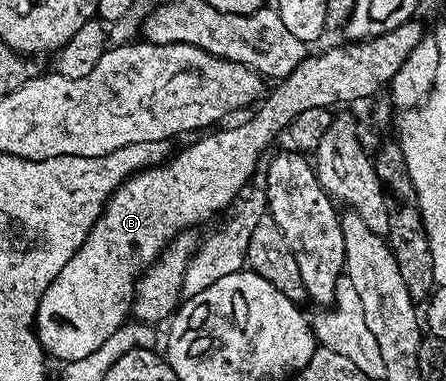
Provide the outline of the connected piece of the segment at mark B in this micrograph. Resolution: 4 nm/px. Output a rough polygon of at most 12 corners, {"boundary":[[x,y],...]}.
{"boundary":[[413,19],[305,56],[229,129],[112,192],[46,287],[36,337],[71,363],[129,320],[178,233],[227,210],[236,137],[375,98]]}

